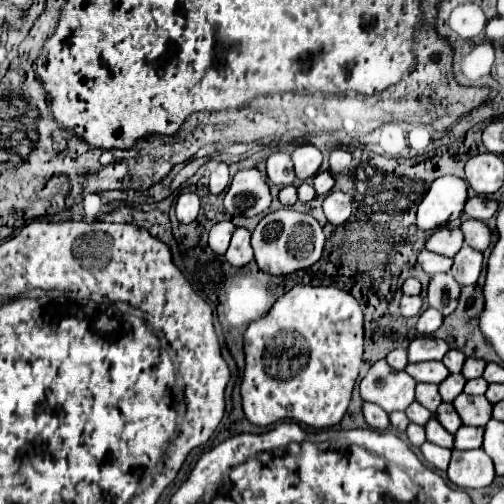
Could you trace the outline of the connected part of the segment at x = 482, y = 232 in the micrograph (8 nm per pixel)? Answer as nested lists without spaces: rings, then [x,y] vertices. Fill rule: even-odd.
[[[472,218],[464,220],[460,230],[464,234],[464,242],[468,246],[472,246],[474,250],[484,252],[490,246],[490,242],[492,242],[492,234],[490,234],[488,226],[484,222],[480,222],[480,220],[472,220]]]

